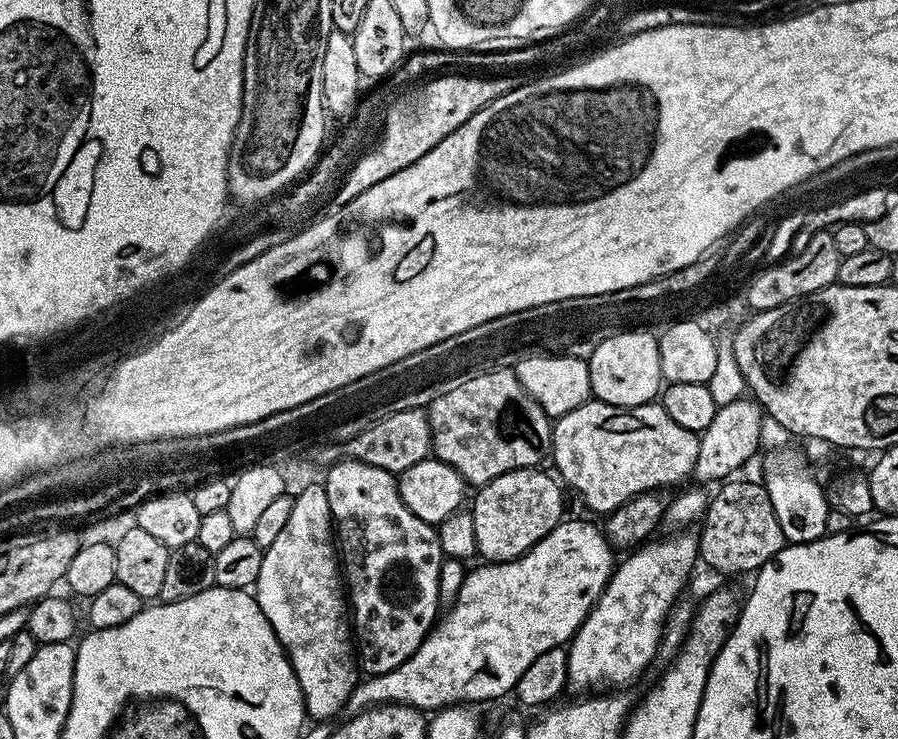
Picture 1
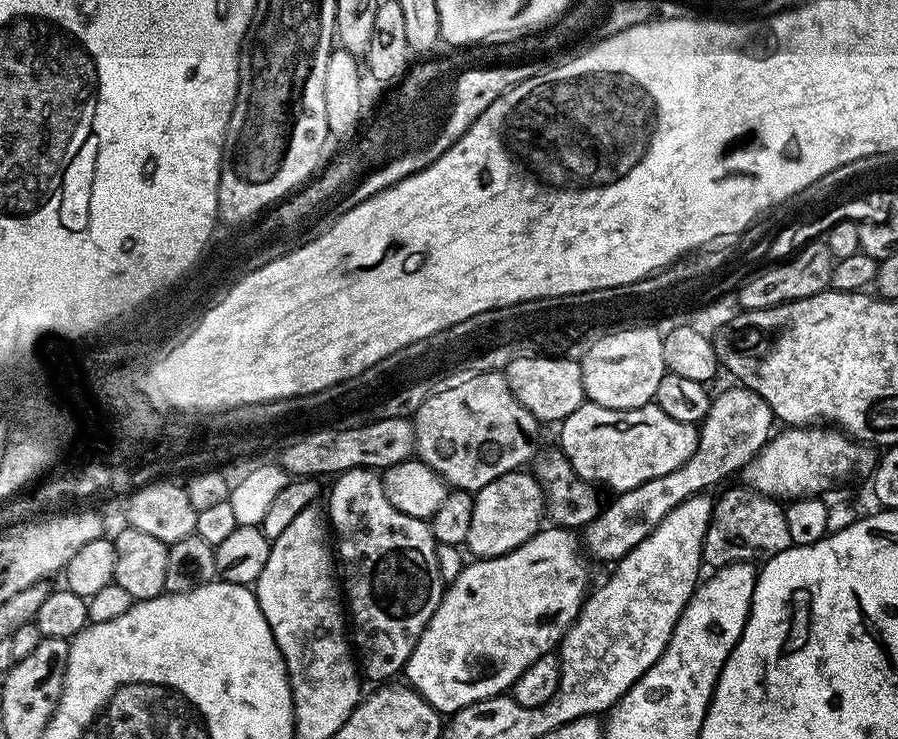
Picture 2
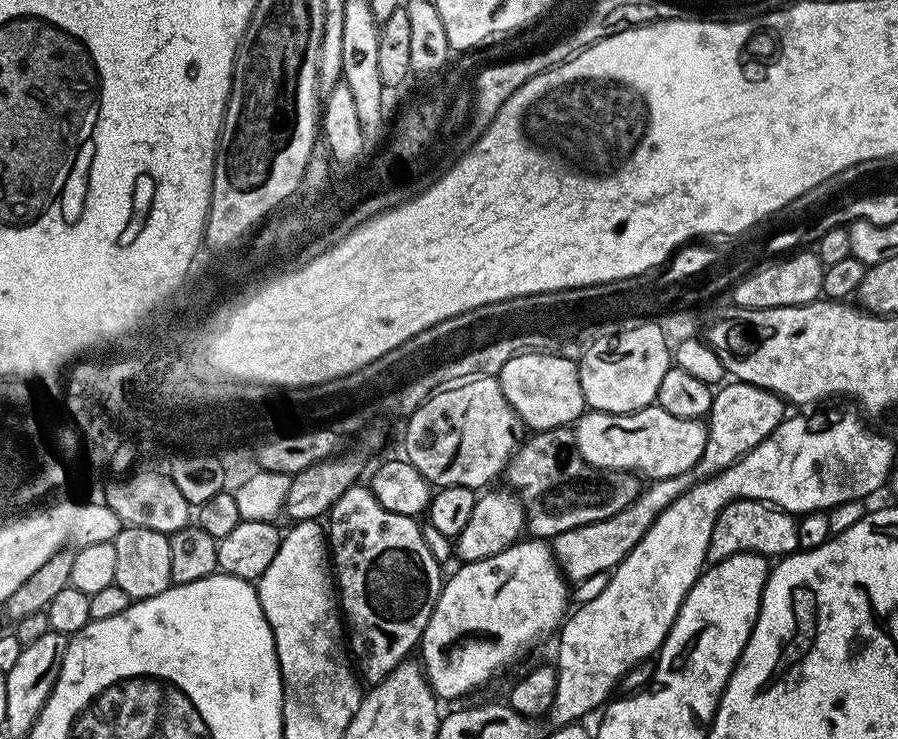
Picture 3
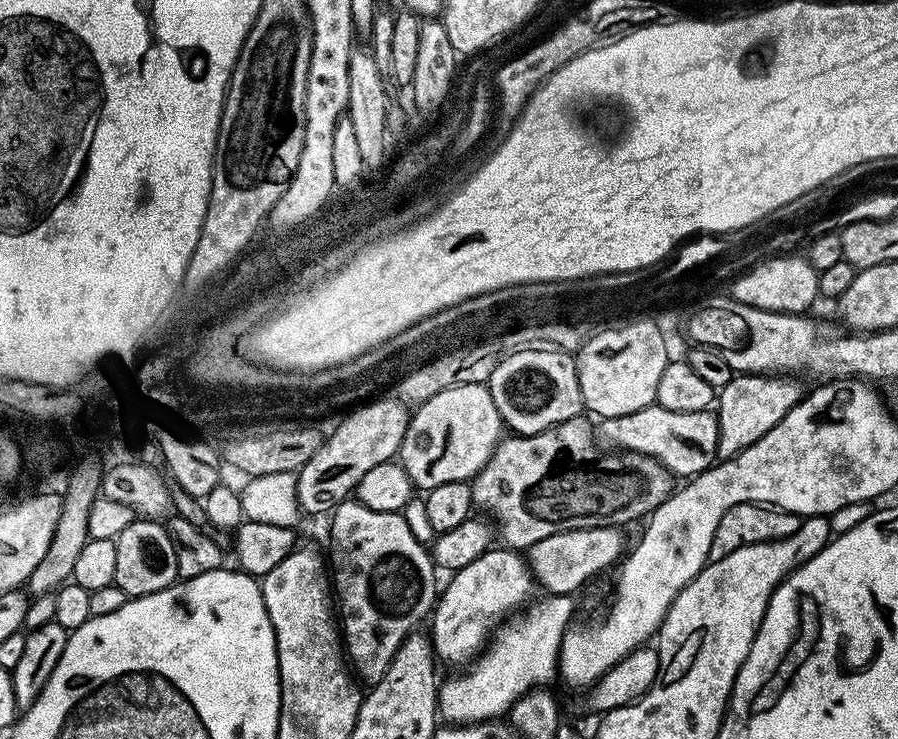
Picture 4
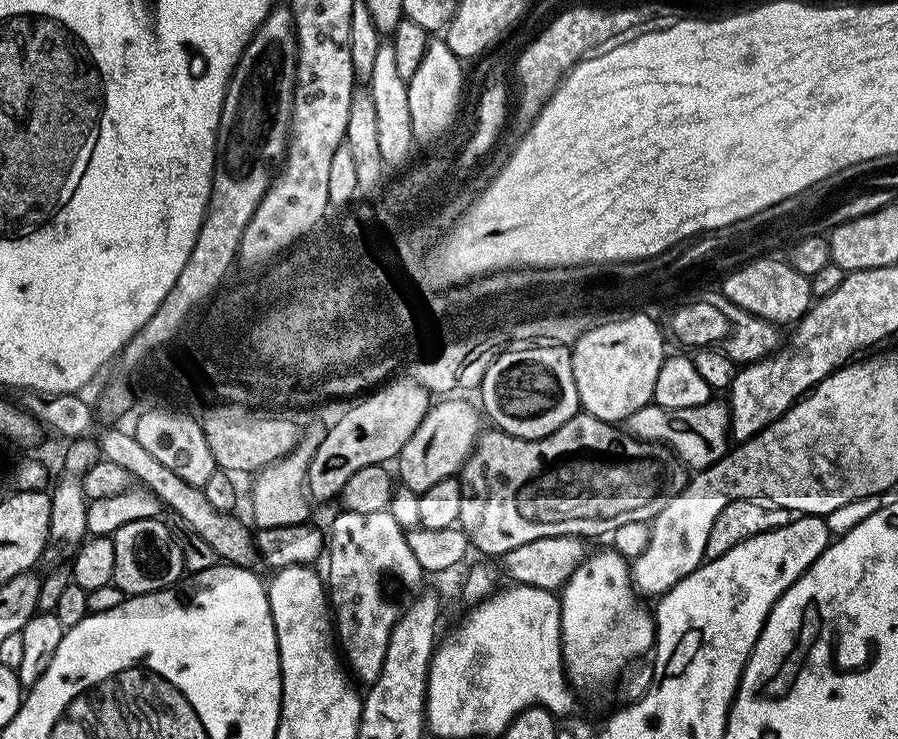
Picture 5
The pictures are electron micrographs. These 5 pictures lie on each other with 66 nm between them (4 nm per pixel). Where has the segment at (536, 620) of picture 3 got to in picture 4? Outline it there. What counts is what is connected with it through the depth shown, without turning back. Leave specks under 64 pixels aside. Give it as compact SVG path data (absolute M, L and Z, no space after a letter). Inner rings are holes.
M496 546L483 552L478 558L474 558L474 562L470 562L470 566L455 569L451 576L452 581L445 588L443 585L430 616L432 650L436 653L437 661L441 665L467 666L484 651L496 629L505 623L513 613L525 607L523 604L532 596L534 577L531 568L528 567L527 559L519 551L509 550L504 546Z

